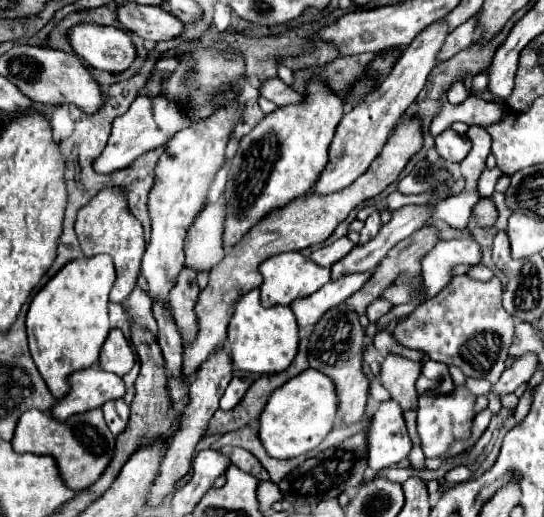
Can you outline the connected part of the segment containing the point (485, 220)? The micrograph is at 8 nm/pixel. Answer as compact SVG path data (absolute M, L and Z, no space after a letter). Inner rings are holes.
M487 198L479 200L477 206L473 208L473 212L475 212L475 218L477 218L477 222L479 222L481 226L493 226L493 222L495 222L495 218L497 218L497 210L495 210L493 202L487 200Z

